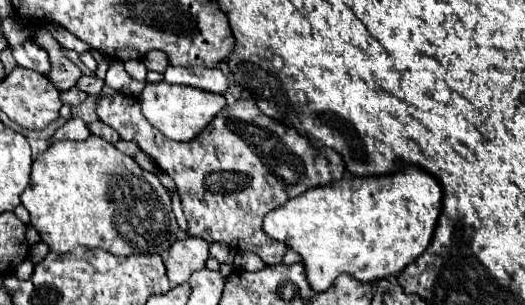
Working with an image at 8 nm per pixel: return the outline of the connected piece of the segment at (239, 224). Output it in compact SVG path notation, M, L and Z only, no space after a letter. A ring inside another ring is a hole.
M124 93L104 97L96 113L118 131L120 139L134 141L174 179L188 221L188 235L198 235L206 243L226 243L238 253L256 253L268 261L268 265L282 263L288 249L266 237L262 231L264 215L304 191L330 185L344 175L344 161L336 151L316 151L306 137L260 113L252 99L226 105L210 125L190 141L170 141L164 137L146 121L138 99Z

